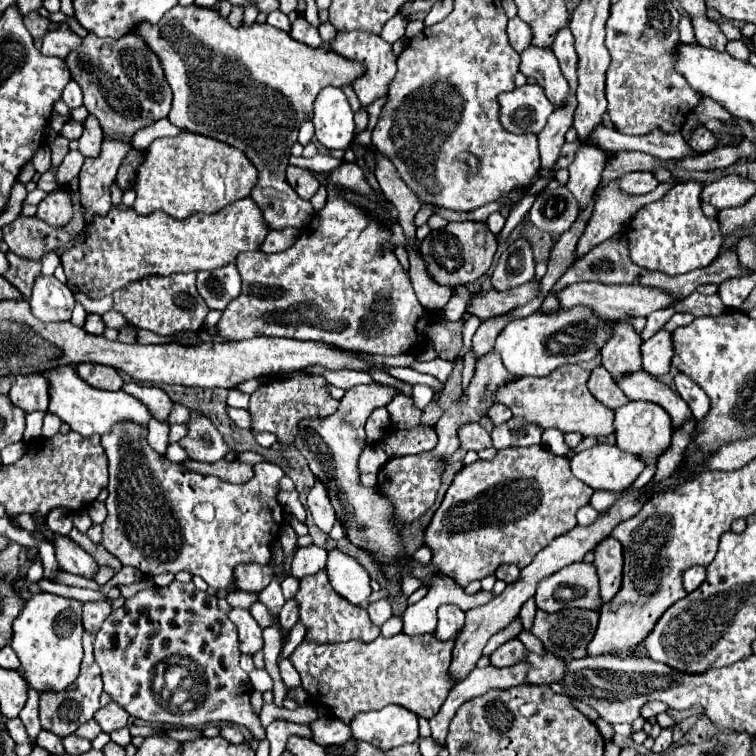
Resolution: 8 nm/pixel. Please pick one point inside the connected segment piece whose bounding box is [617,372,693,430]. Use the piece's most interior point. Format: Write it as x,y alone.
641,386

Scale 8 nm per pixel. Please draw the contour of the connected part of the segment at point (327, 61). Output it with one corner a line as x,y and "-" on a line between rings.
195,4
187,8
183,6
171,8
171,12
167,12
167,16
163,16
159,24
155,26
143,24
143,28
139,28
139,34
143,36
143,40
149,42
149,48
159,56
167,82
171,84
173,90
173,106
167,120
179,130
211,136
247,154
249,160
259,170
259,182
255,184
251,198
263,210
269,226
273,230
283,230
287,226
305,228
311,222
315,210
311,202
301,200
297,192
287,184
287,180
283,180
283,172
289,166
287,158
291,154
291,146
297,142
299,126
311,120
313,102
317,94
327,86
335,88
351,86
357,78
363,76
365,66
355,60
343,58
331,48
325,46
311,48
307,44
299,44
287,32
271,28
269,24
233,28
217,12
199,8

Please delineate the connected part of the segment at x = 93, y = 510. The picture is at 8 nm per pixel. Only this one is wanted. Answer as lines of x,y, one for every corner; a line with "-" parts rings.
93,502
91,506
89,506
89,516
91,516
91,520
93,520
93,524
101,524
103,520
105,520
105,516
107,516
107,510
105,510
105,504
103,502

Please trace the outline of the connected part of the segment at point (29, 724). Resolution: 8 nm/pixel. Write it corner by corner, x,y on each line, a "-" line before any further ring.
29,688
29,700
27,700
25,708
21,710
19,718
23,720
23,724
27,728
27,736
29,736
31,744
35,744
41,724
39,724
39,696
35,696
35,692
31,692
31,688

